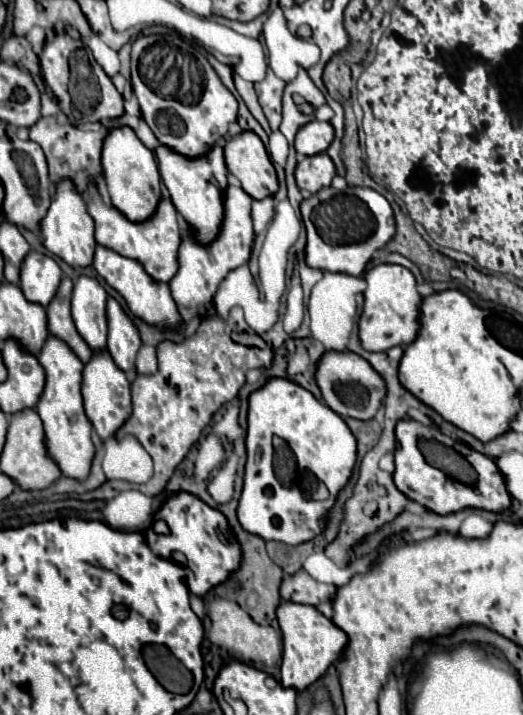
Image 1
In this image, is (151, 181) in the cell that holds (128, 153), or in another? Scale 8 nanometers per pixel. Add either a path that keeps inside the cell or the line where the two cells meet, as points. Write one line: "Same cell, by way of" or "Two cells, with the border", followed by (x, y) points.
Same cell, by way of (145, 162)

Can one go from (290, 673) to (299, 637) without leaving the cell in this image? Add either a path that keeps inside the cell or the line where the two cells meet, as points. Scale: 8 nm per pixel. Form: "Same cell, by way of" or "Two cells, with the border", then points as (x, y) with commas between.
Same cell, by way of (286, 665), (287, 645)

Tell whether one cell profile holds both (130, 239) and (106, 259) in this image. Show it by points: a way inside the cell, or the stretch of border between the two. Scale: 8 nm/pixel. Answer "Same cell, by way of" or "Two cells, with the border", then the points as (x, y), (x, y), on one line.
Two cells, with the border (98, 244), (116, 251), (123, 257), (137, 261), (137, 263), (143, 266), (143, 269), (145, 269), (151, 279), (169, 284)

